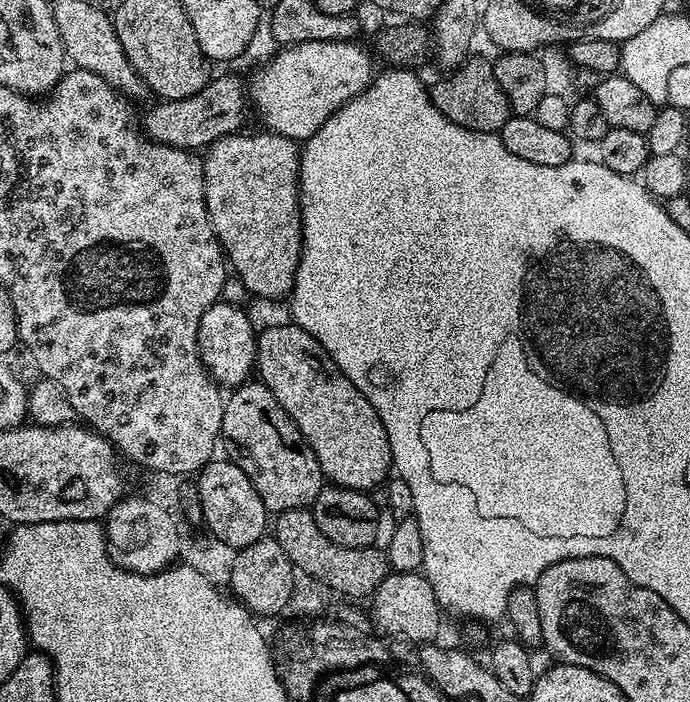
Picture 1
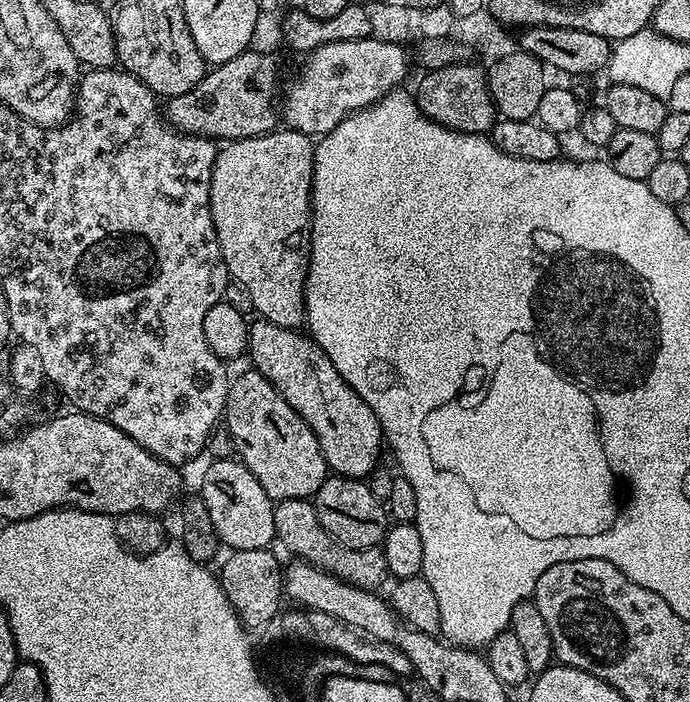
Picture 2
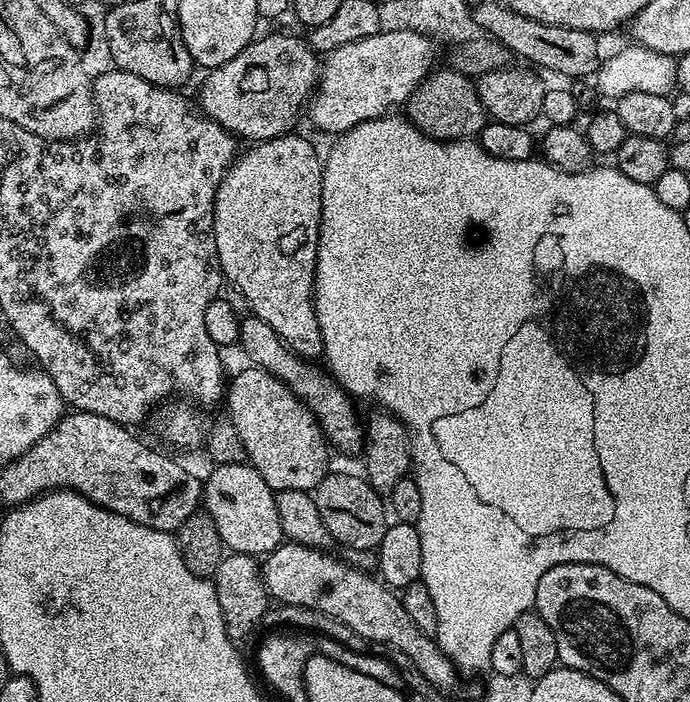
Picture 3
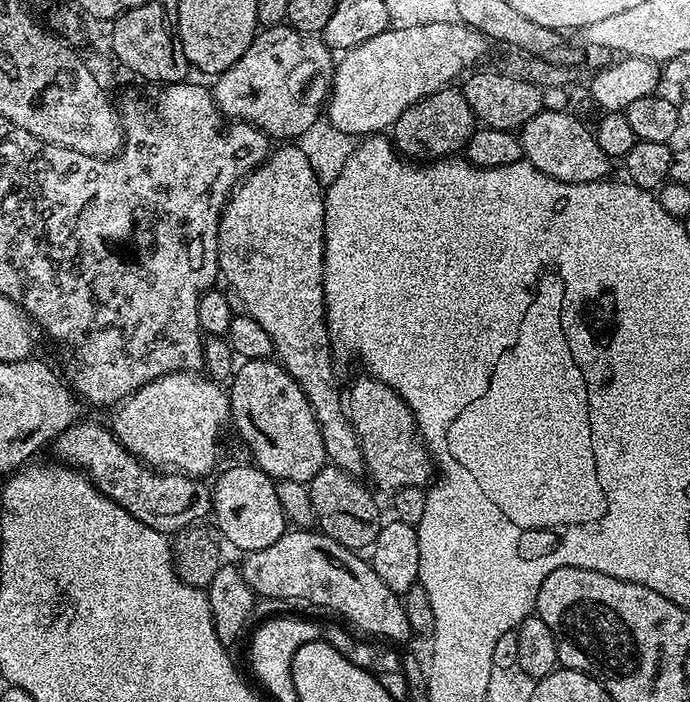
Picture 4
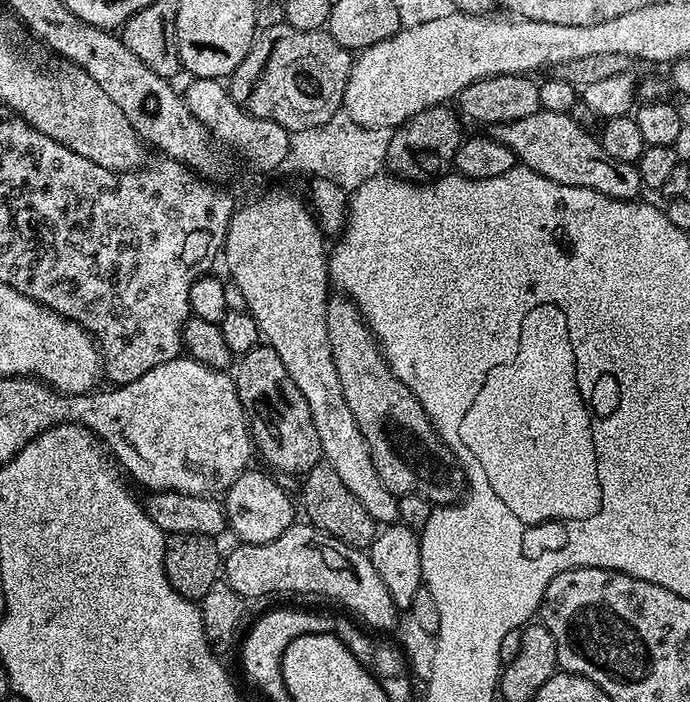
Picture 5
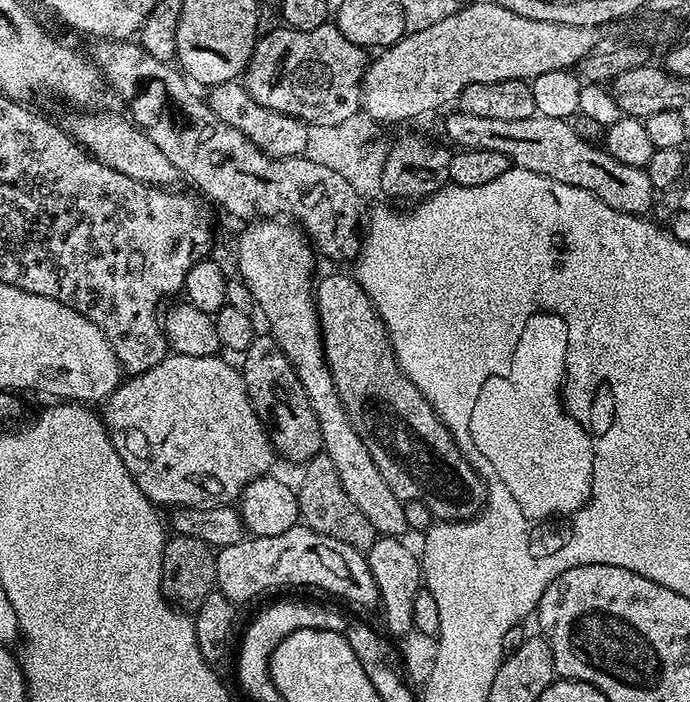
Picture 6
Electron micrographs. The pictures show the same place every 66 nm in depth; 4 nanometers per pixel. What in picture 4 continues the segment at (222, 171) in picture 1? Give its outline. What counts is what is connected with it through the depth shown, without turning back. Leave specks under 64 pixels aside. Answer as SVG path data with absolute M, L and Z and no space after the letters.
M288 142L285 148L276 148L273 147L271 151L269 151L267 160L264 160L255 170L248 173L247 176L244 177L243 180L240 181L239 184L236 185L233 193L228 198L227 204L224 206L224 212L220 215L220 225L218 226L218 258L220 259L220 276L223 279L228 279L228 284L230 287L236 291L235 299L239 301L241 300L244 303L243 311L254 318L254 322L258 322L258 326L262 326L262 330L266 330L266 334L270 334L270 342L272 343L272 350L275 356L275 359L279 361L279 363L283 364L285 368L287 368L289 374L294 378L294 382L298 382L298 386L301 390L303 390L308 396L308 401L310 402L310 406L314 410L314 418L318 422L318 426L322 430L322 442L324 443L324 449L326 450L326 454L328 455L328 460L331 461L335 467L342 469L344 472L351 472L353 474L360 474L365 471L364 467L364 455L362 454L362 450L360 449L360 439L358 438L358 434L354 430L354 426L352 425L351 419L346 411L346 400L342 395L342 388L340 392L340 384L336 381L336 368L332 365L332 360L334 361L334 353L332 351L332 339L330 338L330 334L328 333L328 322L324 319L324 193L325 189L322 187L321 180L316 176L315 170L313 166L310 166L309 159L306 158L306 155L302 152L300 148L297 147L295 143Z

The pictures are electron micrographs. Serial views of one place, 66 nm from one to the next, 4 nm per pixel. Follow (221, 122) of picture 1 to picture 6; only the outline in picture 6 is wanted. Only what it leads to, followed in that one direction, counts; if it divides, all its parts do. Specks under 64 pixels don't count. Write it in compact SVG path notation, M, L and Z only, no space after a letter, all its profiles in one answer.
M329 22L318 26L318 30L305 32L276 26L257 39L248 66L242 73L242 83L258 106L278 110L278 114L290 114L309 126L338 126L346 118L361 111L360 86L364 83L364 71L368 69L369 63L369 53L350 42L350 38L341 34L335 23Z

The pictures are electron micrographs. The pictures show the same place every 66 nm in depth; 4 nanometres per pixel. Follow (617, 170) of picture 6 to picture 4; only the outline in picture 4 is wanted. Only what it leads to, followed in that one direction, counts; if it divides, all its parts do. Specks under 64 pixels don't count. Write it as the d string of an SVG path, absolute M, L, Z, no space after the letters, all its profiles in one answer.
M542 110L524 127L518 135L522 142L524 159L533 169L546 174L555 180L571 184L589 184L595 180L603 180L609 175L613 161L598 146L596 133L591 127L587 128L571 111L549 112Z

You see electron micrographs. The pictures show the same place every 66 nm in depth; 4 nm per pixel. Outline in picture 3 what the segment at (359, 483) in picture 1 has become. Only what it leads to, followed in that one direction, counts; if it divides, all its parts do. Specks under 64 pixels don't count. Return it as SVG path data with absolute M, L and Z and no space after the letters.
M251 314L245 315L240 321L239 343L244 344L249 358L252 359L249 361L255 367L265 368L270 374L277 376L316 415L316 421L333 449L341 448L344 452L352 452L355 448L357 451L361 447L364 428L362 420L356 417L356 408L352 405L353 397L345 392L344 387L332 377L331 372L321 365L320 369L319 363L306 362L303 356L291 352L284 345L284 339L274 334L274 330L270 330L270 326L262 322L262 318Z

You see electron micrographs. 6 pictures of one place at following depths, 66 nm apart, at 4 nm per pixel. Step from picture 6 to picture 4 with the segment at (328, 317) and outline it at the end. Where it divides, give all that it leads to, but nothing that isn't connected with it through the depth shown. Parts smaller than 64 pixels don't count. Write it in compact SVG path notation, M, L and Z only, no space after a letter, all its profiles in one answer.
M361 374L352 389L347 389L346 411L360 439L367 475L372 475L382 491L395 494L402 486L424 488L433 479L434 461L420 437L414 414L394 389L373 376Z

